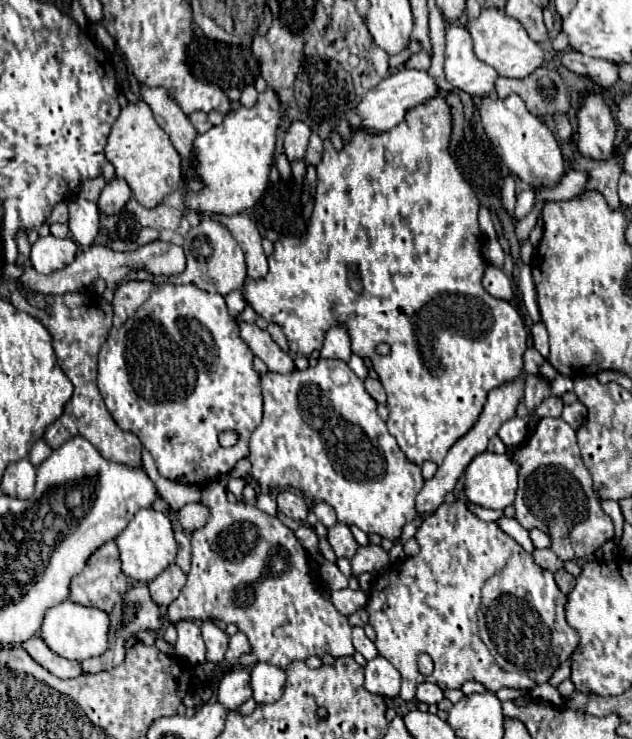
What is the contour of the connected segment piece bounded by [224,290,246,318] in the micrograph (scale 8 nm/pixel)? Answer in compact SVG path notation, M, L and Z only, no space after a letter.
M234 290L234 292L230 292L224 300L226 300L226 304L228 304L228 312L232 312L232 316L238 318L240 312L244 310L244 306L246 306L246 302L242 300L242 294L240 294L238 290Z

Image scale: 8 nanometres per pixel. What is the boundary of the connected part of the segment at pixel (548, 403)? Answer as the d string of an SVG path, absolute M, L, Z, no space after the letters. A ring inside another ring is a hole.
M550 396L550 398L546 398L546 400L529 415L529 423L548 416L558 418L558 416L562 414L562 408L564 408L562 400L556 398L556 396Z

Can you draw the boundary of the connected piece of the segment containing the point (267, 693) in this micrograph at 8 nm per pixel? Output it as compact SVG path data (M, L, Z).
M258 662L250 670L250 686L254 692L252 698L256 700L256 704L276 702L284 692L284 682L286 682L286 674L272 664Z

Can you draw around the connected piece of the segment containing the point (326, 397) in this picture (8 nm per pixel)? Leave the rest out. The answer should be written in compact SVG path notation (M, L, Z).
M320 358L316 366L310 366L306 370L294 370L290 374L276 374L276 372L266 372L260 376L262 378L262 396L264 396L264 420L262 424L252 432L250 436L250 456L248 460L252 462L252 478L258 480L258 486L262 492L268 492L270 488L296 488L300 490L308 500L312 502L326 502L336 510L338 522L352 526L356 524L360 530L364 530L366 534L380 534L382 538L388 540L396 540L402 534L402 528L406 522L410 522L416 516L416 504L414 498L420 492L420 488L424 486L424 478L420 474L420 466L412 464L406 454L398 448L396 438L388 432L386 422L376 414L376 400L364 390L364 382L348 368L346 362L342 360L324 360Z

